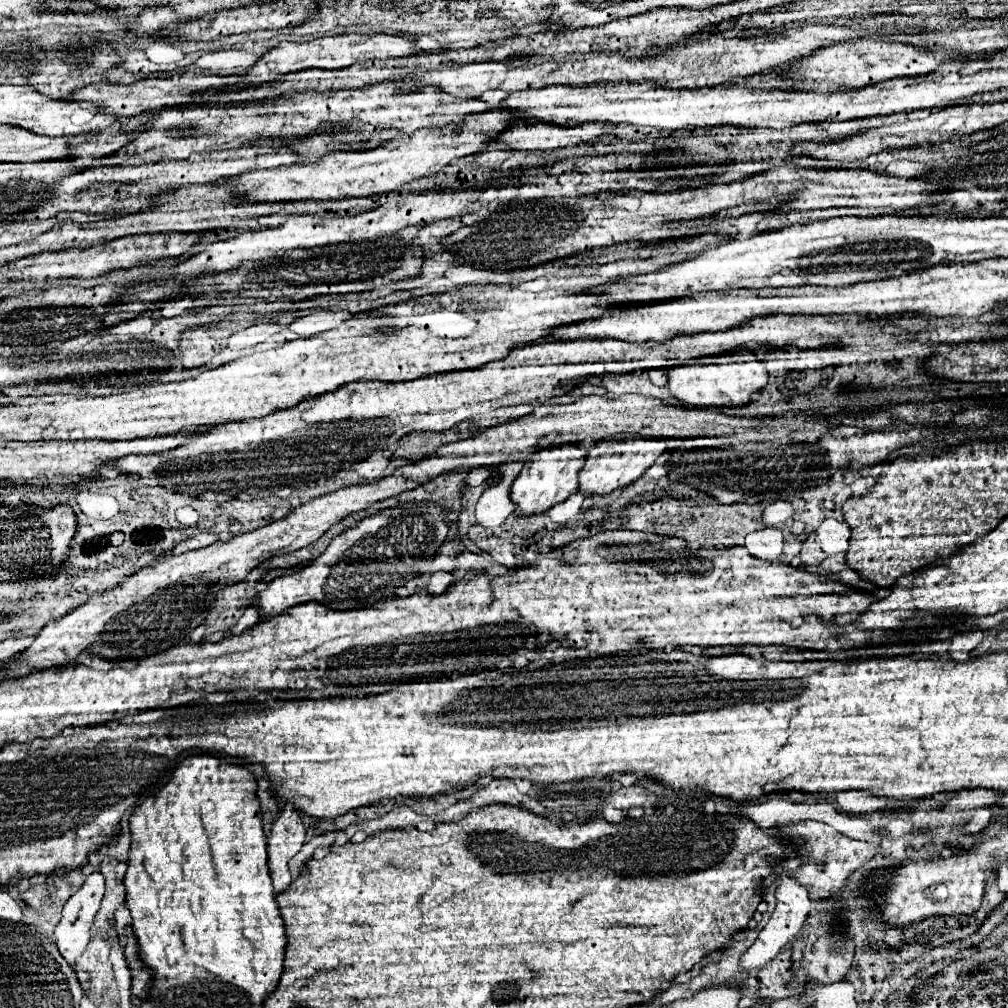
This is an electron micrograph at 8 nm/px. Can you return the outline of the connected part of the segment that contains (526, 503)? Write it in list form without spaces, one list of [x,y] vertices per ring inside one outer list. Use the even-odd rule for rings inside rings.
[[[568,460],[566,462],[533,462],[525,464],[519,476],[511,486],[511,500],[517,504],[521,514],[537,514],[545,512],[551,506],[565,502],[571,494],[579,490],[577,472],[584,466],[584,460]]]

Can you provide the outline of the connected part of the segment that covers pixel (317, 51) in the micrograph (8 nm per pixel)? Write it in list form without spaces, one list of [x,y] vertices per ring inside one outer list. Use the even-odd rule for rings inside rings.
[[[339,34],[339,36],[323,36],[315,38],[311,42],[283,42],[277,48],[269,50],[255,66],[247,70],[243,76],[245,86],[259,86],[263,82],[277,80],[279,74],[299,72],[305,68],[325,68],[325,70],[339,70],[353,66],[357,62],[373,60],[373,58],[399,58],[399,56],[411,56],[421,54],[423,50],[415,46],[411,38],[395,36],[395,34]]]

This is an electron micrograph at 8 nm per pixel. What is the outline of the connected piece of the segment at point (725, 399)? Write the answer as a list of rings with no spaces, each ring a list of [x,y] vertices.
[[[739,350],[733,354],[721,354],[705,358],[705,364],[693,366],[677,366],[667,370],[671,394],[693,408],[739,408],[751,402],[751,394],[763,390],[767,386],[767,370],[763,362],[755,358],[749,350]]]

